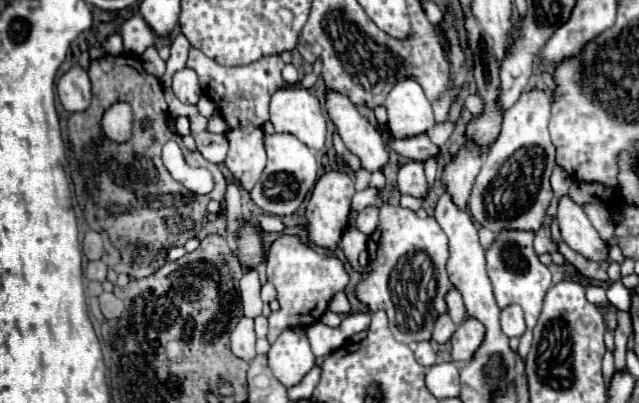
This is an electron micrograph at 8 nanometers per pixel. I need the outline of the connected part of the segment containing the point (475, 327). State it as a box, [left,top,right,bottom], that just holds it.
[451,318,485,362]

